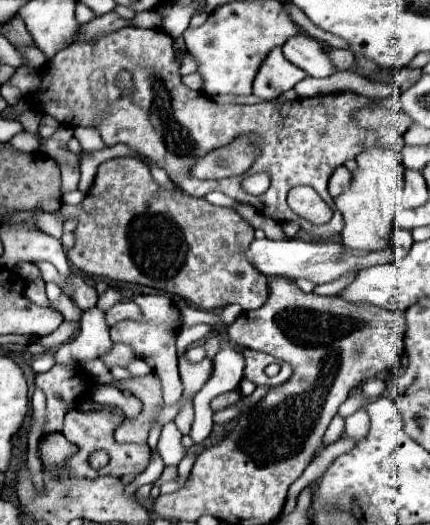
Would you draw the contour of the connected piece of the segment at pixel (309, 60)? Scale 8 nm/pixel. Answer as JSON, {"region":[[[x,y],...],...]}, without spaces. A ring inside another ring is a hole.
{"region":[[[304,33],[288,39],[286,45],[282,47],[282,51],[284,51],[284,57],[292,65],[300,67],[302,71],[306,71],[312,77],[328,77],[328,75],[336,73],[324,47],[316,39],[308,37]]]}

